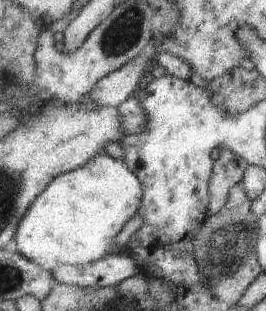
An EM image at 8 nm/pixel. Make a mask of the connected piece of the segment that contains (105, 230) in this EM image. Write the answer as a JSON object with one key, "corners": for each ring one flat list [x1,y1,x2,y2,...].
{"corners":[[105,152,88,160,84,167,56,176,32,203,18,226,16,253,42,268,57,264,84,266,110,254,129,254,127,244,114,246,124,226,142,207,144,190,135,171]]}

